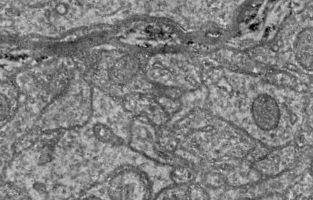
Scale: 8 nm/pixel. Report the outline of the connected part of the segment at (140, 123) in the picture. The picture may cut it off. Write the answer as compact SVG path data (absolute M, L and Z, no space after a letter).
M134 116L131 123L129 146L162 164L175 167L190 166L185 160L162 148L157 140L157 127L148 120Z

